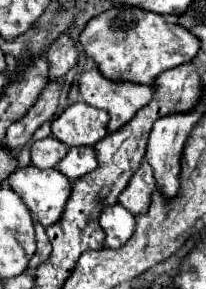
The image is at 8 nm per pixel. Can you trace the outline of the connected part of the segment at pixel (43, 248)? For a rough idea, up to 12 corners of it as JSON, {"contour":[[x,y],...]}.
{"contour":[[36,221],[36,253],[28,263],[36,269],[50,255],[46,229]]}

